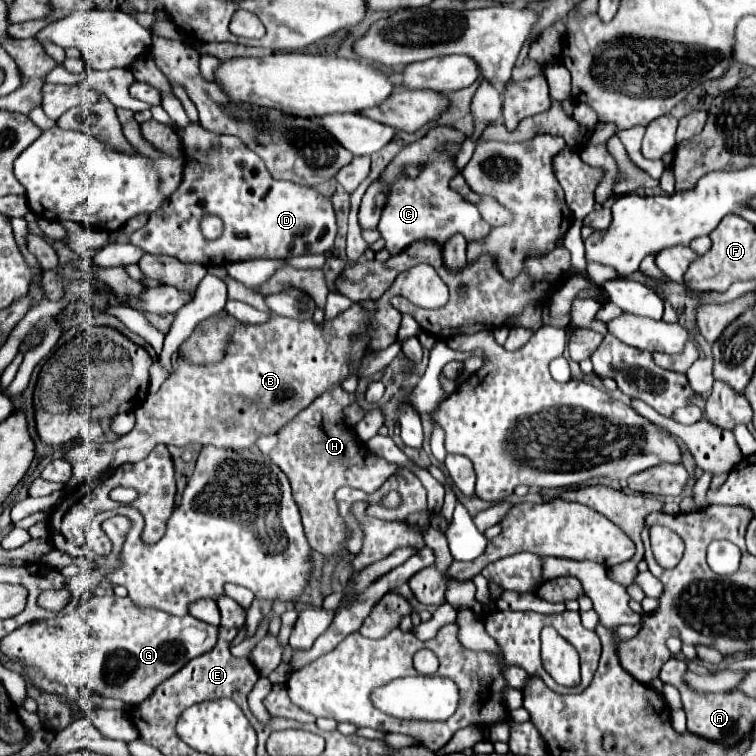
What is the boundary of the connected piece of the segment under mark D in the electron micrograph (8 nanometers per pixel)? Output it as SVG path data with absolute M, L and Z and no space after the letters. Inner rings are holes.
M199 123L187 125L179 133L185 147L185 173L179 189L163 203L159 211L149 215L145 227L135 231L129 241L141 247L145 253L153 255L171 255L179 261L195 261L201 265L225 265L233 261L259 259L259 257L291 257L291 255L309 255L309 253L325 253L337 233L335 213L331 201L317 193L311 187L297 185L291 181L277 181L271 177L269 169L239 137L231 135L215 135L205 131ZM203 213L215 213L223 219L225 231L219 239L207 241L199 231L199 219Z

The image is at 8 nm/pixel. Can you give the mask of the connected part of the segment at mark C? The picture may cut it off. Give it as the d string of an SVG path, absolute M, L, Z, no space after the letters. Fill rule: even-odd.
M435 127L417 143L403 147L401 153L393 159L393 163L381 173L379 181L385 181L389 185L391 195L381 213L381 221L379 221L377 229L379 229L381 237L385 239L385 249L391 255L401 253L401 249L409 247L415 241L431 239L431 241L437 241L443 245L455 233L465 235L467 241L483 239L489 235L491 227L481 219L477 207L471 205L469 201L461 199L455 191L449 189L449 181L451 181L451 177L457 175L457 171L453 167L453 159L449 159L449 155L441 153L441 149L445 149L445 145L461 143L461 141L465 141L465 137L459 131L455 131L451 127ZM411 161L413 163L421 161L421 167L423 167L421 177L407 179L401 175L401 169L405 165L409 165Z

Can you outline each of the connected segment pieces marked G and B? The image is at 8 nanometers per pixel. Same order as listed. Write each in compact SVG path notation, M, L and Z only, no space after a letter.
M88 593L82 595L77 609L71 615L67 613L51 619L33 621L15 629L13 633L9 633L9 637L1 641L1 651L9 659L17 659L27 667L37 669L41 677L49 677L49 681L57 681L65 687L75 689L87 687L101 697L121 699L123 703L139 705L141 701L151 697L153 689L157 689L161 681L167 681L183 665L187 665L187 661L197 657L197 619L191 615L173 617L161 609L137 609L129 601L129 597L97 597Z
M385 293L379 301L359 301L333 321L325 321L325 325L317 325L315 321L295 321L287 317L273 315L269 321L261 325L245 325L241 323L235 329L233 341L227 349L227 355L217 365L189 365L185 361L177 361L175 373L161 385L155 395L149 395L147 401L135 409L135 417L139 423L133 427L131 433L117 439L115 443L89 443L79 445L67 451L67 459L73 465L73 477L67 483L69 489L89 483L101 477L109 467L119 467L127 461L141 461L145 459L151 449L159 443L163 445L215 445L215 447L229 447L229 449L247 449L253 447L261 435L277 433L285 423L289 423L299 411L311 405L325 389L335 383L345 381L349 375L347 359L353 357L357 367L361 365L361 357L371 351L385 349L393 343L401 313L389 305L393 293Z

